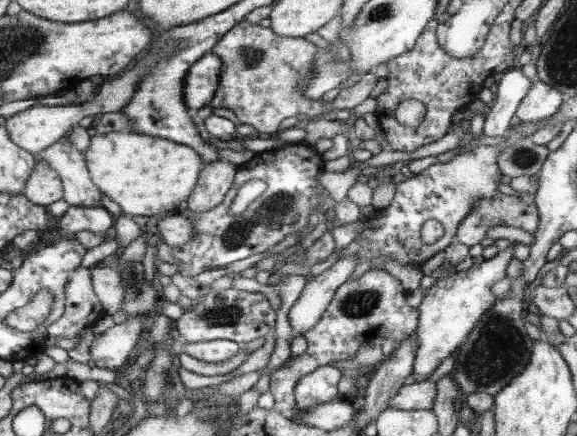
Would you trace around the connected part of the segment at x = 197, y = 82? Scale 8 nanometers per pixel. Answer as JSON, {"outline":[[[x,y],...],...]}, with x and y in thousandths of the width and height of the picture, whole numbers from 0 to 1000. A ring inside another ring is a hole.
{"outline":[[[366,119],[331,149],[321,195],[317,195],[317,229],[334,255],[362,243],[380,202],[380,167],[385,167],[386,140]]]}

